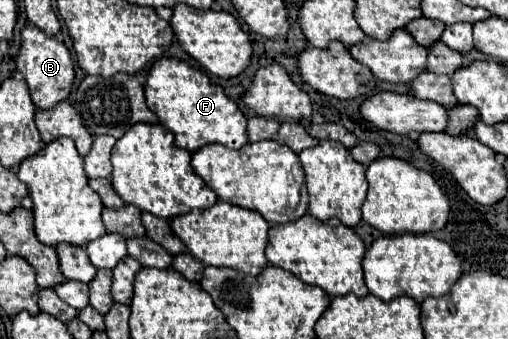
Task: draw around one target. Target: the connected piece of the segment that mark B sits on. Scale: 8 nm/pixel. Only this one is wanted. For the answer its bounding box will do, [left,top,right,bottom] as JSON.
[16,25,76,109]

